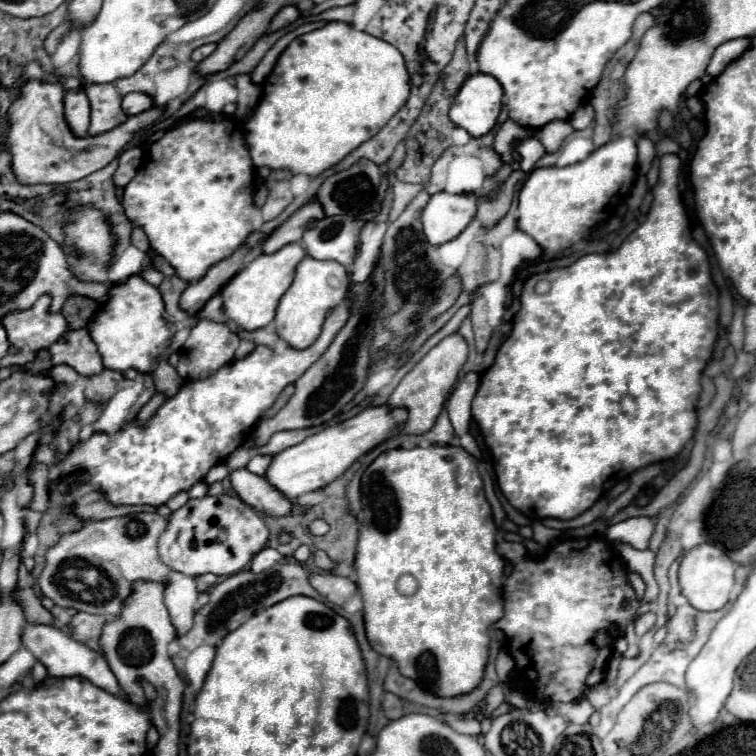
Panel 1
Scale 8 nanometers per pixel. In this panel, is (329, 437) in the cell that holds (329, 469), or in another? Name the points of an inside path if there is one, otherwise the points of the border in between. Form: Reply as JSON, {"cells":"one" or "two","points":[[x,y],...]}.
{"cells":"one","points":[[330,453]]}

